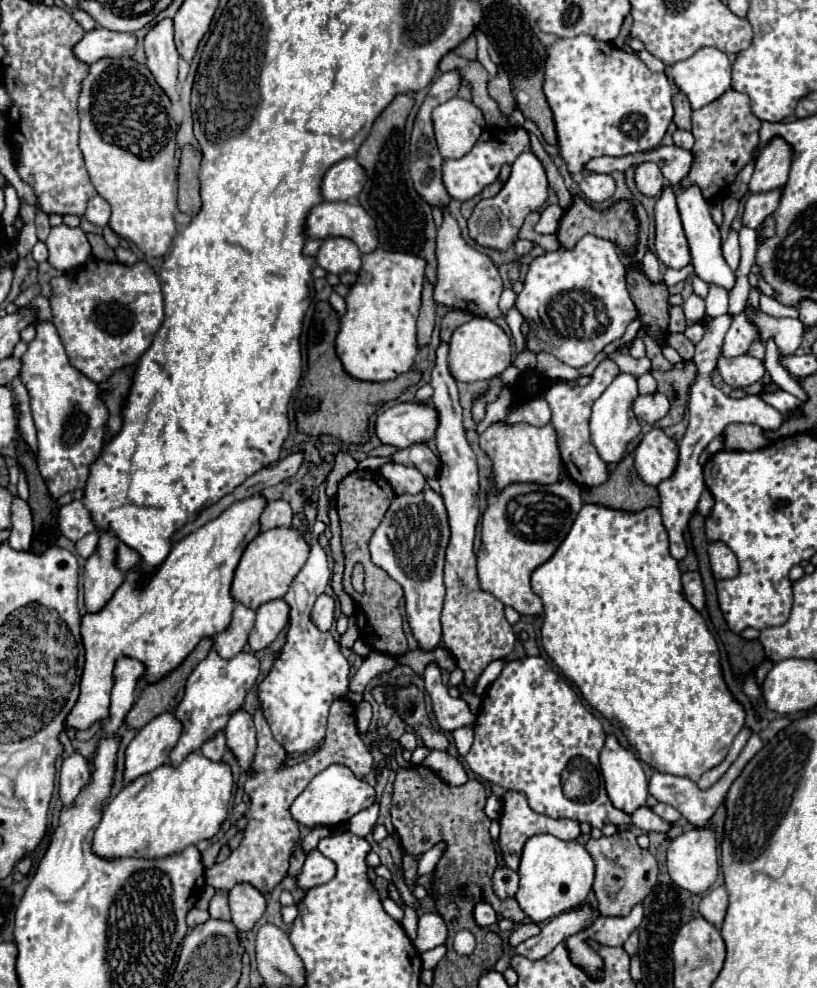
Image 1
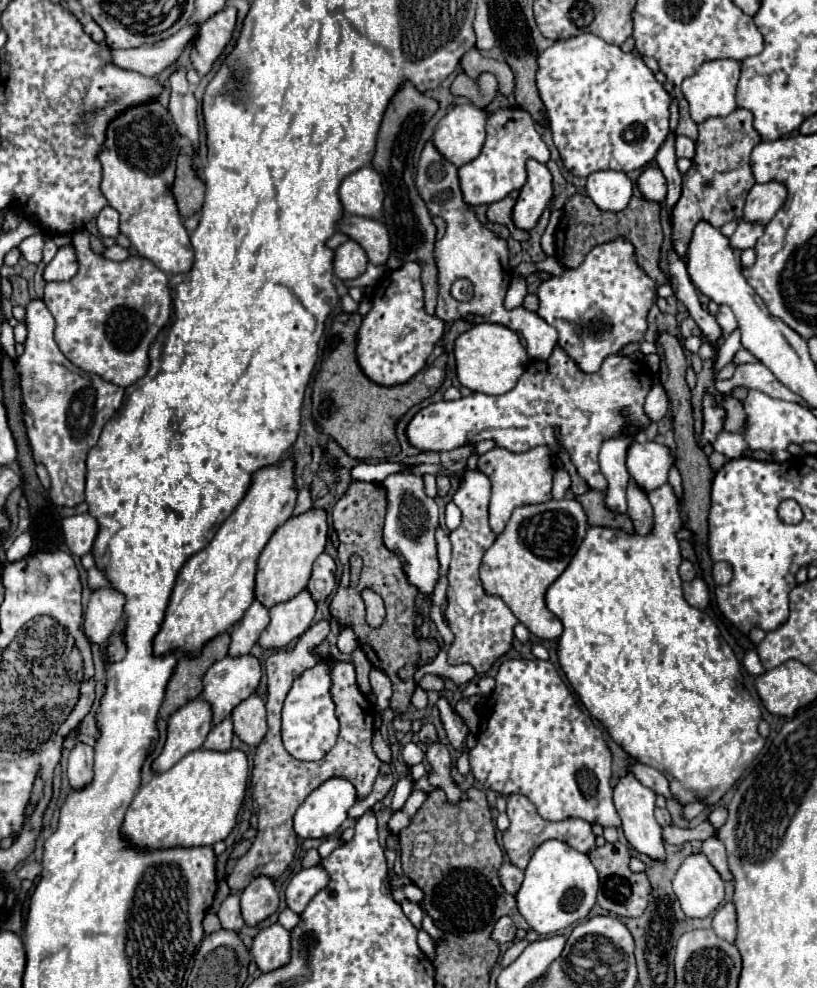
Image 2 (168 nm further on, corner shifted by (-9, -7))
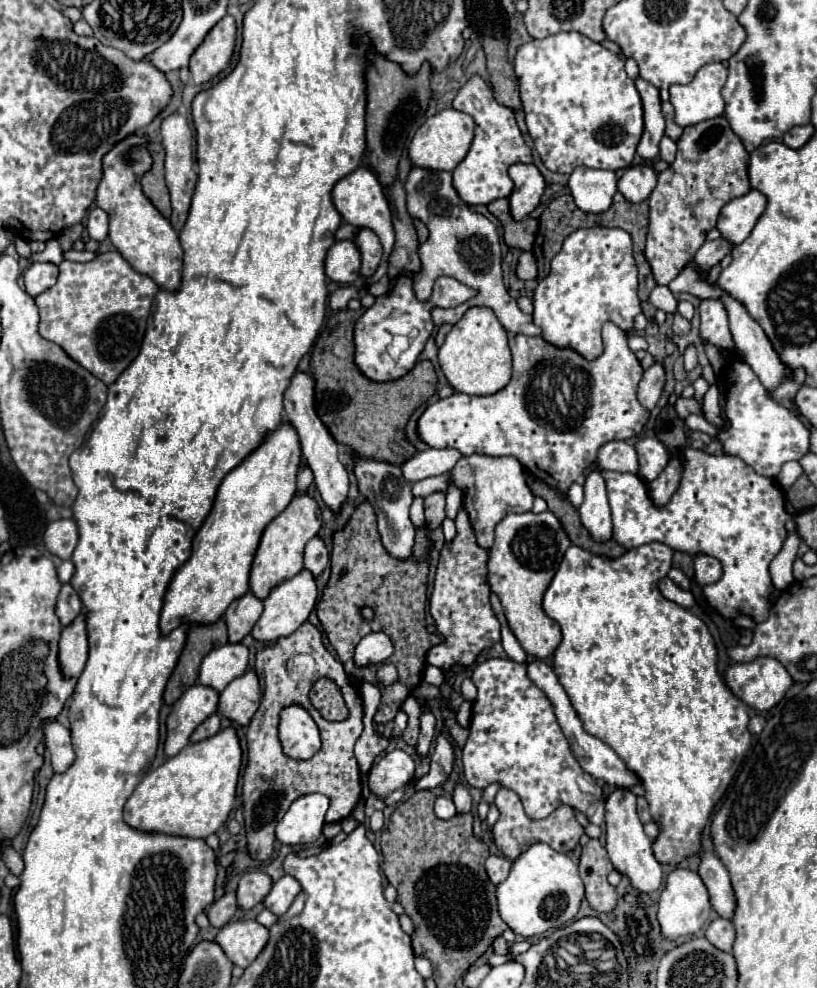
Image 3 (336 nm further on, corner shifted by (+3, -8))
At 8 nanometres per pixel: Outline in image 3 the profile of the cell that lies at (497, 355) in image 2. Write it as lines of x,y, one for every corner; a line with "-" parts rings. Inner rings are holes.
472,307
446,335
444,345
438,351
442,373
454,391
466,395
494,395
502,391
512,375
512,357
508,349
508,337
496,315
486,307

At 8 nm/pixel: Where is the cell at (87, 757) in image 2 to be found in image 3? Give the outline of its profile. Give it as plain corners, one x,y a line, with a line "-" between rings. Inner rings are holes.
52,721
44,727
44,735
46,735
46,747
52,755
54,773
64,773
74,763
76,757
70,731
62,727
58,721

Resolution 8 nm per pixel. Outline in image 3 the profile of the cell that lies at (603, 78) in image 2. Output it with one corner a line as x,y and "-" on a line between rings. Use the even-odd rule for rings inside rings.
566,31
540,41
534,39
530,43
524,43
514,57
514,69
520,83
528,133
550,171
570,175
580,165
610,171
626,169
632,165
638,141
642,139
644,109
640,93
634,81
626,75
624,61
618,55
610,53
600,43
590,41
582,33

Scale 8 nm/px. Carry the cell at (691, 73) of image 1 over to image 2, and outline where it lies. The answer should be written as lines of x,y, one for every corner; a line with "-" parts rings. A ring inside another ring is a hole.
712,60
682,82
682,94
690,104
690,116
696,124
712,116
728,116
736,110
736,84
740,76
740,62
736,60

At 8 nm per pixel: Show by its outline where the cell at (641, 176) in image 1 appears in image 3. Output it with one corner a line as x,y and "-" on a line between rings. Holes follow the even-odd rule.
632,165
618,181
618,191
630,203
642,203
656,187
656,171
650,165

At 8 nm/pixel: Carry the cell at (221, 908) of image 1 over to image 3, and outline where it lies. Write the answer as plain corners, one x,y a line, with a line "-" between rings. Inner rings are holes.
226,893
224,897
220,897
218,901
214,901
208,909
208,919
212,927
224,927
232,915
236,913
236,895
234,893

